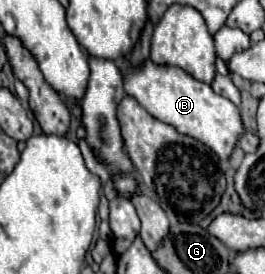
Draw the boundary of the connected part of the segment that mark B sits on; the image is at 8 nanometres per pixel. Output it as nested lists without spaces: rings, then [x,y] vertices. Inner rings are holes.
[[[147,60],[143,66],[127,66],[123,72],[125,92],[133,96],[153,118],[171,124],[179,134],[189,134],[197,138],[205,146],[209,146],[223,162],[231,158],[233,148],[239,138],[245,134],[245,126],[239,114],[239,108],[227,98],[213,92],[213,88],[205,82],[195,80],[185,70],[175,66],[157,66]]]

